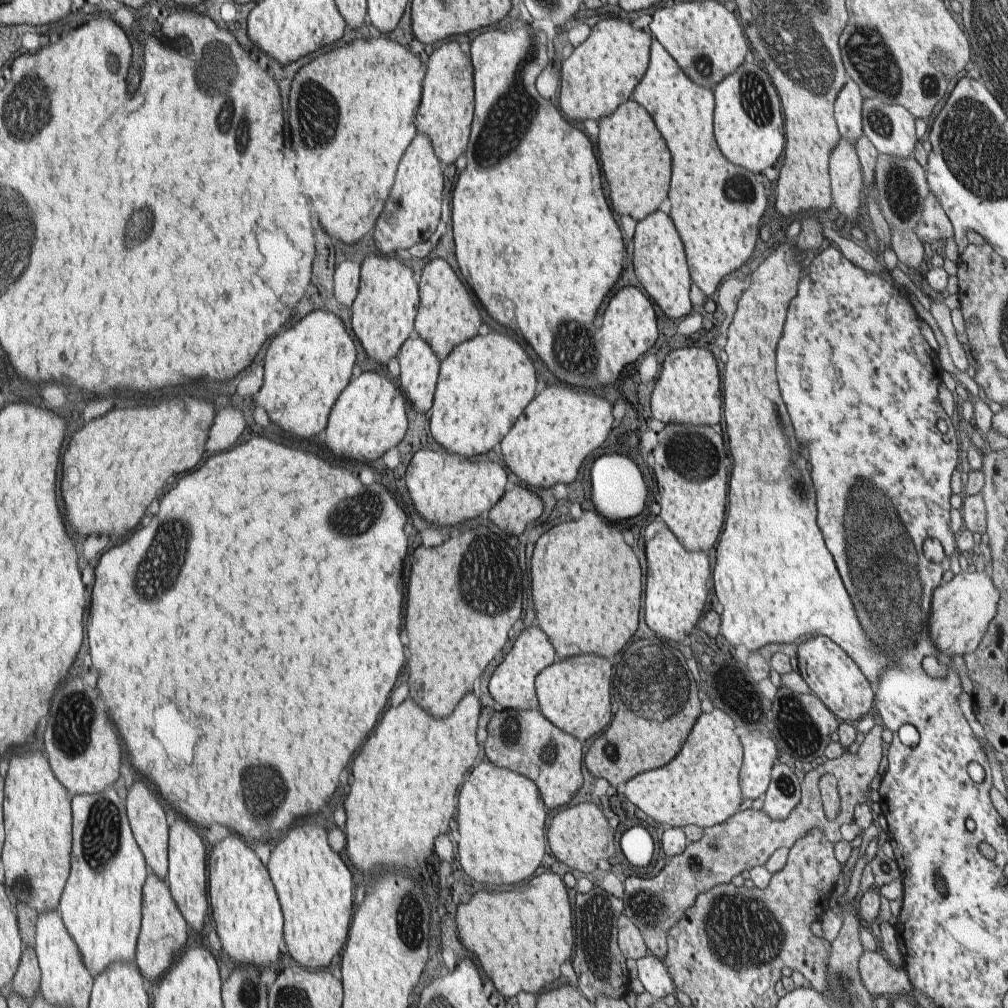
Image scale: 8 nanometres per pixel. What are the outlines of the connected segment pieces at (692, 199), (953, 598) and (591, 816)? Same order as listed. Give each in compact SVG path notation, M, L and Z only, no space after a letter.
M654 39L654 50L649 50L649 68L642 77L641 84L634 89L632 98L650 114L657 123L658 130L665 138L673 157L672 181L669 185L670 218L686 245L686 258L693 275L694 284L708 297L716 292L720 280L735 272L744 262L748 262L757 248L758 226L766 210L766 190L758 176L746 168L736 166L722 154L712 134L712 110L714 96L712 90L694 84L682 70L673 55Z
M973 568L961 571L950 582L944 582L934 589L928 624L930 640L948 658L972 654L984 638L990 621L996 616L998 602L1000 592L986 571L977 572Z
M584 802L573 808L560 810L560 812L552 818L550 828L548 828L548 834L550 850L552 850L554 856L556 856L560 862L564 862L564 864L570 866L570 868L580 870L584 873L592 873L594 868L596 868L596 862L598 862L600 858L610 858L610 856L616 852L616 840L614 840L614 834L616 834L616 832L608 826L608 820L606 820L606 824L604 824L604 814L602 814L602 810L592 803Z

